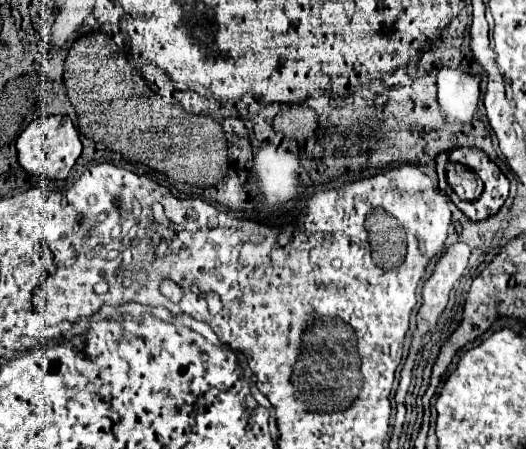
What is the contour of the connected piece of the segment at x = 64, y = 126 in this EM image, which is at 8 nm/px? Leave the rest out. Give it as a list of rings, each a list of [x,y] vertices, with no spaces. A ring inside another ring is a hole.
[[[44,115],[34,119],[16,139],[18,149],[18,163],[24,171],[44,175],[50,179],[66,179],[70,169],[74,167],[76,159],[82,153],[82,143],[78,137],[76,127],[72,125],[70,117],[66,115]]]

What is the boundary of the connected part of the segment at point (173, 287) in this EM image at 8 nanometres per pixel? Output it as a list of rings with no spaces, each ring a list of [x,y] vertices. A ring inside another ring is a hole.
[[[161,283],[160,285],[161,293],[175,303],[180,302],[180,299],[182,298],[183,295],[182,287],[180,287],[176,283],[164,283],[163,289],[164,290],[162,291],[162,283]]]

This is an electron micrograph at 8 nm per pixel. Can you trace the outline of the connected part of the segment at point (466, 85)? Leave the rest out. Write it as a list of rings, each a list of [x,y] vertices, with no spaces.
[[[440,69],[438,73],[438,103],[444,121],[470,123],[478,107],[480,77],[462,69]]]

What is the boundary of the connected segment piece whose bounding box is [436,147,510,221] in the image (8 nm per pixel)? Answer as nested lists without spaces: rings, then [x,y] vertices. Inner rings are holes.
[[[462,147],[462,149],[450,151],[450,153],[438,155],[438,159],[436,159],[436,167],[440,167],[440,173],[442,173],[440,185],[444,187],[446,195],[448,195],[448,197],[454,201],[454,205],[456,205],[456,207],[458,207],[468,219],[472,219],[472,221],[482,221],[482,219],[488,219],[488,217],[496,215],[498,209],[500,209],[500,207],[504,205],[504,201],[508,199],[510,181],[508,181],[506,175],[498,169],[498,165],[496,165],[494,161],[490,161],[488,155],[484,155],[484,151],[480,151],[480,149],[466,149],[466,147]],[[446,163],[462,163],[462,165],[470,167],[474,173],[478,173],[478,175],[482,177],[482,181],[484,181],[484,191],[482,191],[482,195],[480,195],[476,201],[464,201],[464,199],[460,199],[460,197],[450,189],[450,185],[448,185],[448,181],[446,181]]]

